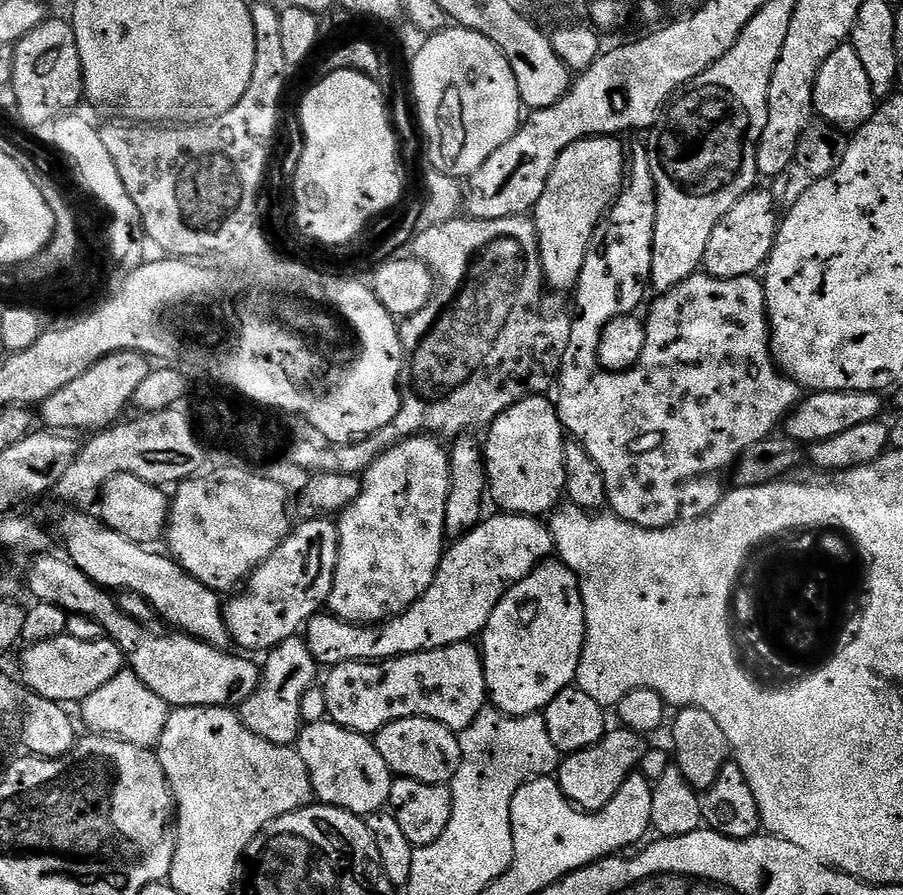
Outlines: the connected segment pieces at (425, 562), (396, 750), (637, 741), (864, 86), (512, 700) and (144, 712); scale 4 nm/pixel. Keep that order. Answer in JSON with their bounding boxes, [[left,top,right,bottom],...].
[[326,434,450,624],[374,716,464,785],[558,726,649,812],[812,43,878,134],[482,562,586,716],[78,670,170,749]]

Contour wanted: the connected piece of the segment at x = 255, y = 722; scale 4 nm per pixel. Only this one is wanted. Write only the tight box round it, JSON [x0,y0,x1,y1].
[238,635,318,746]

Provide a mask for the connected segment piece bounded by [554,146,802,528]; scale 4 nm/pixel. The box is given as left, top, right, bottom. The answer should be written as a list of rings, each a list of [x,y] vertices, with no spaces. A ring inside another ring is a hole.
[[[640,146],[640,148],[631,149],[630,152],[630,163],[626,168],[626,179],[624,186],[620,190],[619,196],[612,201],[612,207],[608,209],[608,215],[601,220],[600,225],[594,230],[592,235],[592,241],[590,246],[586,250],[586,262],[582,262],[582,274],[578,278],[574,289],[574,297],[576,296],[576,312],[572,316],[572,325],[570,326],[570,342],[566,346],[566,354],[562,354],[562,366],[560,367],[560,375],[554,385],[554,403],[556,406],[556,413],[560,419],[560,425],[564,428],[565,433],[571,439],[576,440],[587,450],[590,454],[590,458],[594,458],[594,462],[598,462],[598,470],[602,470],[602,478],[606,482],[606,494],[608,495],[607,507],[611,509],[615,515],[619,516],[620,519],[630,522],[634,526],[642,526],[643,528],[673,528],[675,524],[683,524],[685,520],[697,520],[702,518],[706,514],[710,514],[710,510],[714,510],[720,504],[721,498],[726,495],[726,487],[724,488],[724,480],[726,484],[726,477],[731,473],[735,463],[739,460],[740,455],[746,450],[750,450],[750,446],[754,446],[759,440],[765,440],[767,436],[773,435],[781,427],[782,421],[785,416],[792,411],[793,408],[800,402],[802,398],[802,390],[799,385],[796,385],[792,379],[786,376],[779,370],[776,365],[776,361],[772,357],[771,352],[771,333],[768,326],[768,307],[766,306],[766,298],[764,297],[764,285],[755,275],[743,276],[742,278],[730,278],[729,280],[723,280],[722,278],[714,278],[707,274],[697,274],[686,278],[686,282],[682,282],[678,286],[674,286],[669,292],[657,295],[656,301],[652,304],[652,309],[649,310],[648,316],[644,320],[644,329],[646,330],[646,343],[643,346],[642,356],[638,362],[628,372],[608,372],[605,368],[600,367],[598,358],[596,357],[596,351],[598,350],[598,342],[600,341],[600,335],[602,330],[607,326],[609,320],[618,318],[619,316],[631,316],[637,311],[636,307],[644,300],[644,284],[646,280],[645,273],[642,271],[642,257],[647,258],[652,254],[652,239],[654,238],[654,218],[656,217],[656,187],[654,186],[654,178],[650,174],[650,162],[648,161],[648,150],[647,147]]]

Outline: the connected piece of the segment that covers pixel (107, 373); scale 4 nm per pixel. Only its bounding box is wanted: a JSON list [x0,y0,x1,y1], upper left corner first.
[38,350,150,434]

